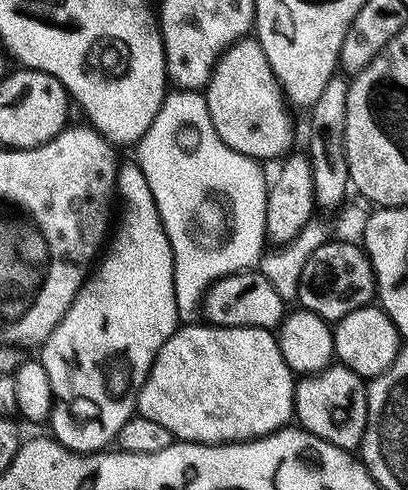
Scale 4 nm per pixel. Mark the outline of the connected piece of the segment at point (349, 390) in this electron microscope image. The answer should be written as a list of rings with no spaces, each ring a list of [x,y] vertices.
[[[341,363],[303,376],[294,387],[294,417],[297,424],[336,447],[357,450],[362,444],[368,423],[366,387],[365,378]]]

